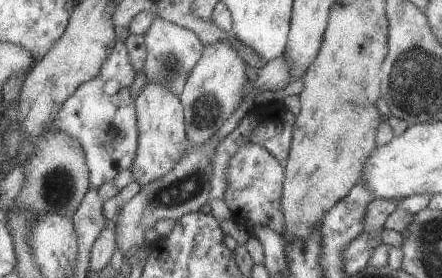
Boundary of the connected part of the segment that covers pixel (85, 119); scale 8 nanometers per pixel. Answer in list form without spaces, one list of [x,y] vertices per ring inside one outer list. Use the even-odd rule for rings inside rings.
[[[115,38],[115,45],[111,47],[109,57],[99,67],[99,75],[81,83],[73,91],[73,95],[63,101],[63,105],[55,113],[53,121],[50,121],[49,125],[45,127],[45,132],[63,131],[81,144],[88,167],[88,179],[93,188],[98,188],[103,183],[111,181],[119,171],[130,169],[136,156],[139,133],[134,99],[129,95],[129,85],[135,74],[133,67],[129,65],[125,44],[121,43],[121,39]],[[109,80],[117,81],[119,85],[113,95],[103,91],[103,85]]]

